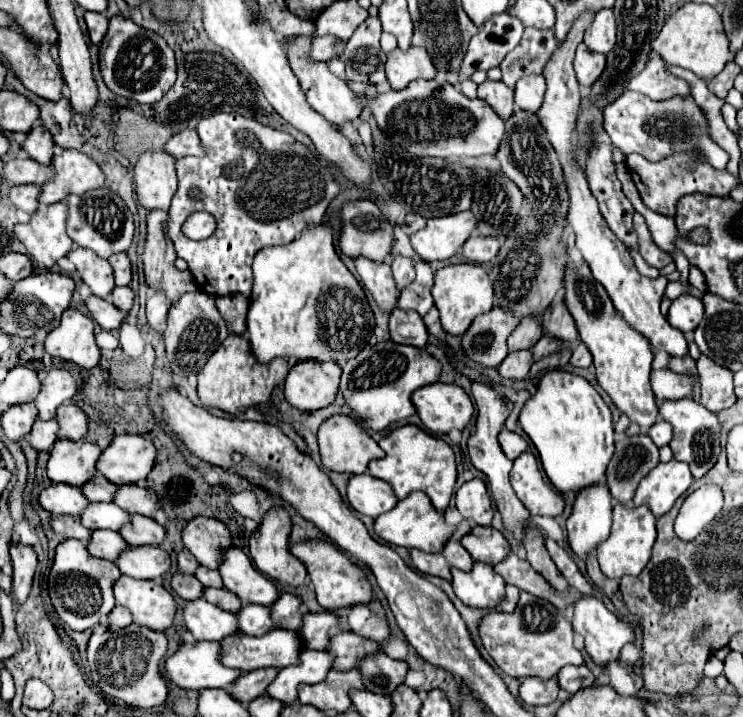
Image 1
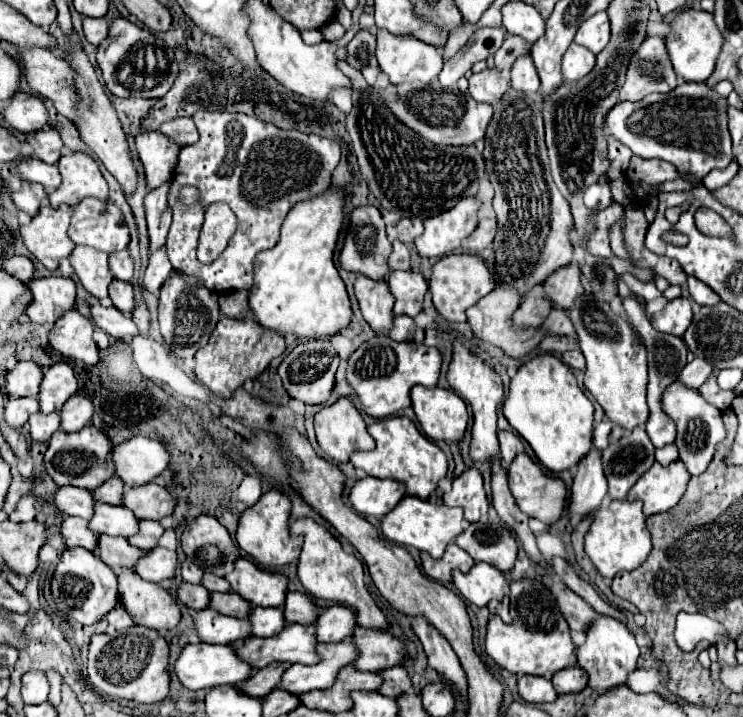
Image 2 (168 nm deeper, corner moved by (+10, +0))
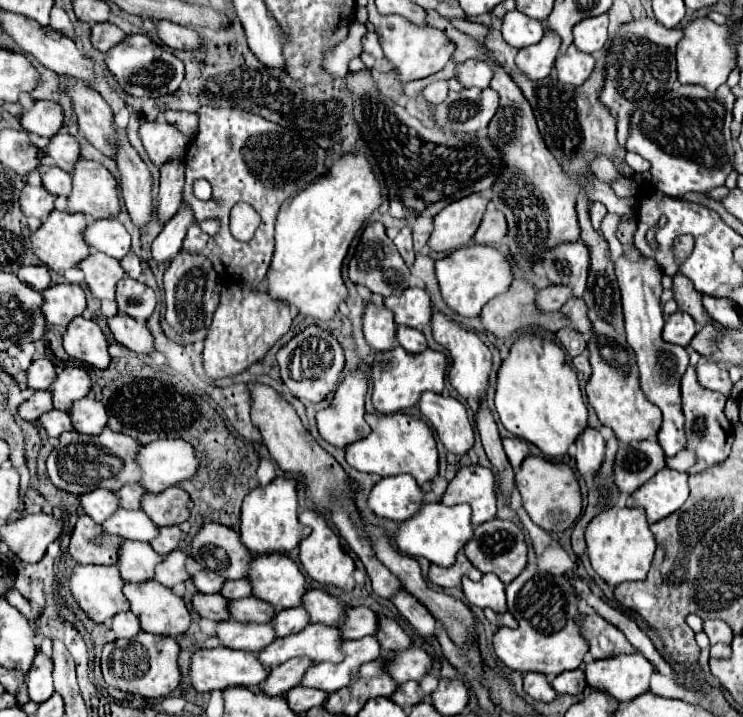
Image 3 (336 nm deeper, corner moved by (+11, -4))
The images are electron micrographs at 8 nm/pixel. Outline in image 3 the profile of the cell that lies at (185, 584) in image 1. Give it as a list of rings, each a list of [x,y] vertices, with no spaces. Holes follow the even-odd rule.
[[[196,592],[192,596],[194,610],[210,620],[226,620],[228,618],[228,600],[220,594],[202,594]]]

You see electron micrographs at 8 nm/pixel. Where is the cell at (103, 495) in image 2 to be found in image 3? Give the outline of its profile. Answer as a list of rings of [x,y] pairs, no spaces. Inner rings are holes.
[[[124,484],[120,490],[114,492],[122,504],[122,508],[130,508],[130,510],[138,510],[140,508],[140,498],[144,494],[144,490],[138,488],[138,484]]]

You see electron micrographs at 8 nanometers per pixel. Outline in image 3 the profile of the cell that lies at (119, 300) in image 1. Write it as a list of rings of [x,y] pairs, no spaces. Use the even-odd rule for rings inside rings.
[[[126,276],[116,286],[116,302],[118,302],[118,310],[122,314],[128,314],[136,322],[142,324],[154,312],[156,294],[146,284],[142,284],[142,282],[132,280],[132,278]]]

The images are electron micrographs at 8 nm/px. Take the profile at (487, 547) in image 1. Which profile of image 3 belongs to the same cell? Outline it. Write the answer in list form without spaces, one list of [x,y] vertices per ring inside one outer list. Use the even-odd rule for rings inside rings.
[[[490,520],[474,528],[474,536],[470,542],[464,546],[464,552],[468,560],[480,570],[480,572],[494,572],[504,584],[510,584],[526,566],[526,542],[524,542],[524,532],[520,526],[516,526],[510,520]]]

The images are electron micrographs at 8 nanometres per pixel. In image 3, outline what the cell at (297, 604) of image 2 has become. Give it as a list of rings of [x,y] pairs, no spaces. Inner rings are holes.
[[[308,590],[302,606],[306,608],[312,624],[328,624],[334,628],[344,624],[344,604],[324,590]]]

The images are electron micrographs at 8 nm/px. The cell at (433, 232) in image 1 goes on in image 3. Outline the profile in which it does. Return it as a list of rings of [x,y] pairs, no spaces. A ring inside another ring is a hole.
[[[472,194],[464,200],[456,200],[456,204],[448,204],[448,208],[434,218],[428,248],[434,252],[446,252],[468,246],[482,220],[486,204],[488,200],[482,194]]]

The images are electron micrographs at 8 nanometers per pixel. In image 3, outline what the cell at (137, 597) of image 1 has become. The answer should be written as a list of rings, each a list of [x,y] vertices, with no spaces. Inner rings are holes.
[[[148,580],[148,582],[140,582],[140,584],[132,584],[132,582],[126,582],[124,584],[124,596],[128,598],[130,602],[130,610],[138,616],[140,624],[142,624],[142,630],[144,632],[150,632],[150,634],[160,634],[160,636],[180,636],[188,630],[190,626],[190,612],[184,604],[182,598],[174,596],[170,588],[162,586],[162,584],[156,584],[154,580]]]

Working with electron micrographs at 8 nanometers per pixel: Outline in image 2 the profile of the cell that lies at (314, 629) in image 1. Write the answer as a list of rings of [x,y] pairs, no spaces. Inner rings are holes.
[[[329,606],[323,610],[315,622],[317,640],[319,642],[343,642],[353,636],[353,628],[357,628],[357,616],[349,606]]]

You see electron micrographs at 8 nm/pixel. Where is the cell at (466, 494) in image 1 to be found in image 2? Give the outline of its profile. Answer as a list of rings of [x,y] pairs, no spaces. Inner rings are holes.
[[[477,468],[465,470],[453,480],[451,492],[443,494],[447,506],[461,506],[465,510],[465,520],[479,522],[489,508],[489,500],[483,488],[483,476]]]

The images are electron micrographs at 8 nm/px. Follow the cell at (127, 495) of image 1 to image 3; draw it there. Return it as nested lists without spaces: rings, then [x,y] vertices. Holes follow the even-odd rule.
[[[170,486],[160,494],[144,494],[142,510],[156,526],[182,524],[190,514],[190,498],[180,486]]]

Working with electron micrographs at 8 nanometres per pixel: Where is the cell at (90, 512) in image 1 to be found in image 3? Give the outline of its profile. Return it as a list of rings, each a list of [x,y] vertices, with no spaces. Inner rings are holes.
[[[122,508],[116,510],[108,520],[104,520],[102,528],[108,534],[140,542],[150,542],[158,532],[158,526],[152,524],[152,520],[148,520],[148,516],[142,510],[122,510]]]

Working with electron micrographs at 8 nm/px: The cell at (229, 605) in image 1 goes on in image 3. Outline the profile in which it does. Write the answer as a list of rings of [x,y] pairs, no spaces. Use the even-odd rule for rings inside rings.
[[[254,596],[230,600],[228,612],[230,618],[238,622],[270,622],[270,618],[274,616],[274,608],[270,608],[270,604],[264,604],[262,600],[256,600]]]

